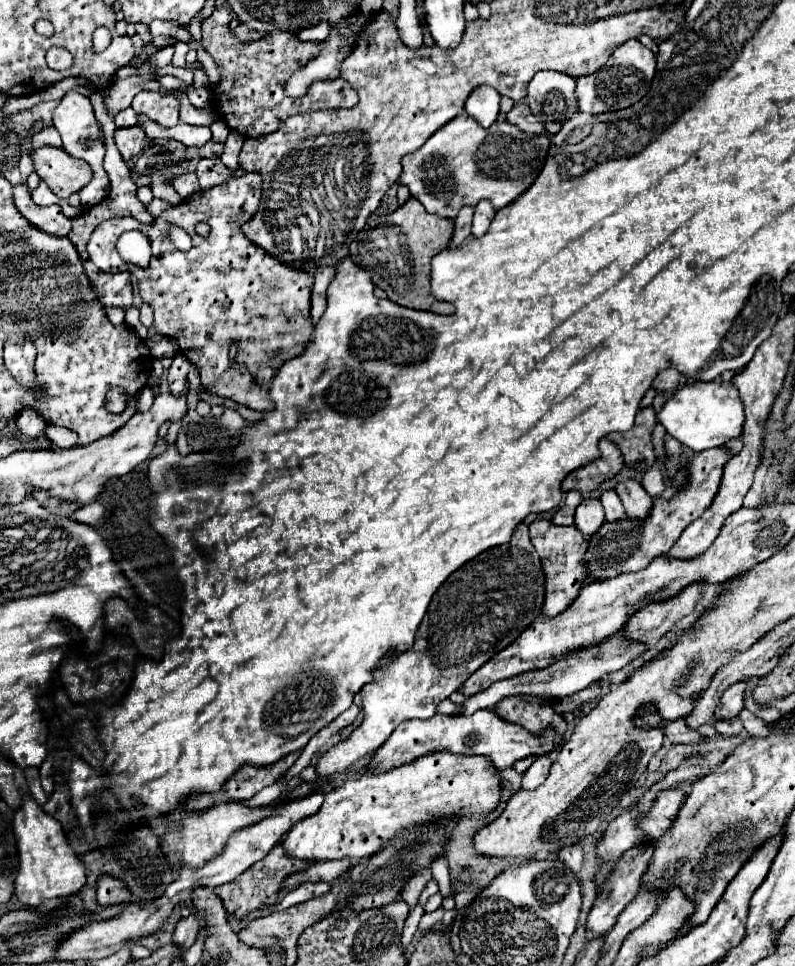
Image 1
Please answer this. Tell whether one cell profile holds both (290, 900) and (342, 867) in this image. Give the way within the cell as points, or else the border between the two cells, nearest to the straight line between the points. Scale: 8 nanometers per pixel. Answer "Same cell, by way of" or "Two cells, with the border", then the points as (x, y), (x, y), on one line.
Two cells, with the border (300, 885), (302, 883), (307, 882), (326, 882), (331, 884)

